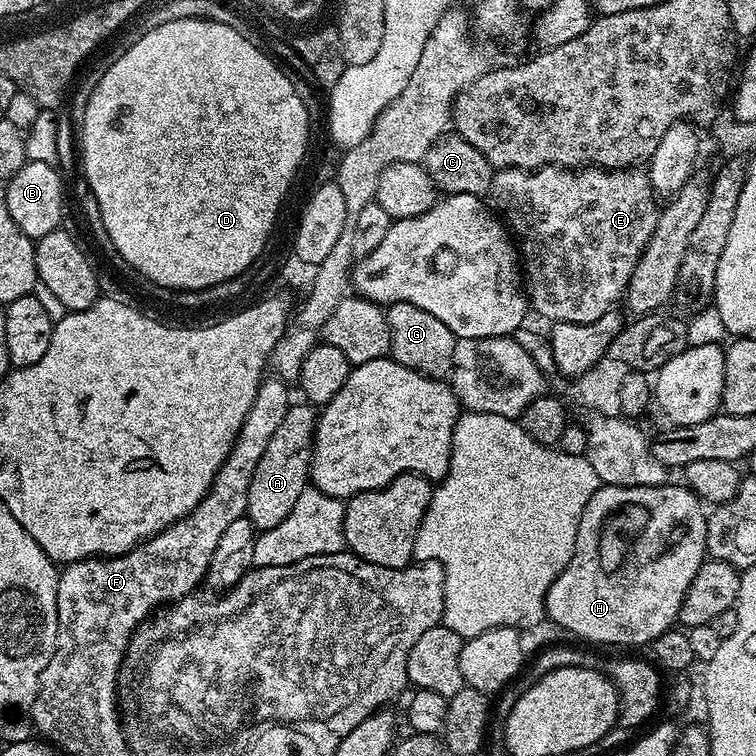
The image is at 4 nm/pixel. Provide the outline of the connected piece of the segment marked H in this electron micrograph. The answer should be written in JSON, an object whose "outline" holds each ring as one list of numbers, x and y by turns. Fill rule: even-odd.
{"outline":[[683,483,601,486,594,498,586,502,586,510,582,510,570,562,546,594,544,610,547,619,592,644,625,644,628,650,635,644,651,645,662,634,673,631,679,621,682,598,706,559,707,525,705,505]]}

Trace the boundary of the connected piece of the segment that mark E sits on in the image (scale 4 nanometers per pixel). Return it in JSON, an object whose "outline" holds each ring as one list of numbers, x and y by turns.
{"outline":[[553,166,531,170,527,168,502,168,493,171,490,200,518,245,518,256,522,261,522,287,531,311,533,308,538,315,545,316,548,322,584,324,594,322,595,319,601,318,602,314,615,309,621,303,624,290,628,287,630,278,634,274,634,266,638,266,638,258,642,258,642,254,646,250,646,242,650,242,650,236,654,234,658,204,655,204,652,199,654,199,654,193,652,184,648,181,648,173,636,166,619,170,609,170,599,166,585,166,577,169]]}

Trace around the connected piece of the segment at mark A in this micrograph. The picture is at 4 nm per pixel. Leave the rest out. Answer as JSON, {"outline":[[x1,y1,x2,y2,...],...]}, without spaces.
{"outline":[[307,402,293,403,286,410,286,418,274,438,270,438,258,466,254,466,254,478,250,478,250,494,246,498,246,520,260,532,278,526,293,509,304,488,309,487,312,471,312,439,316,436,317,409]]}

